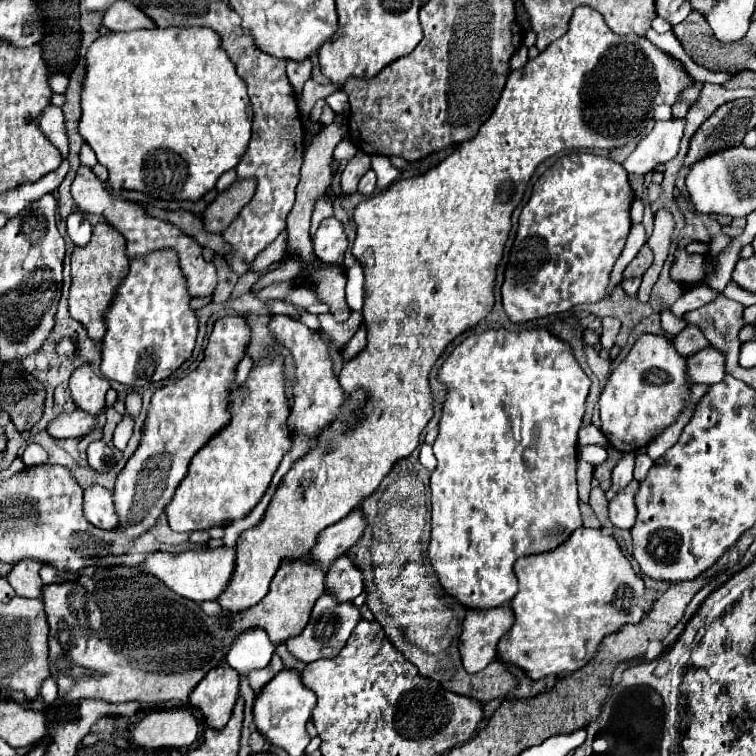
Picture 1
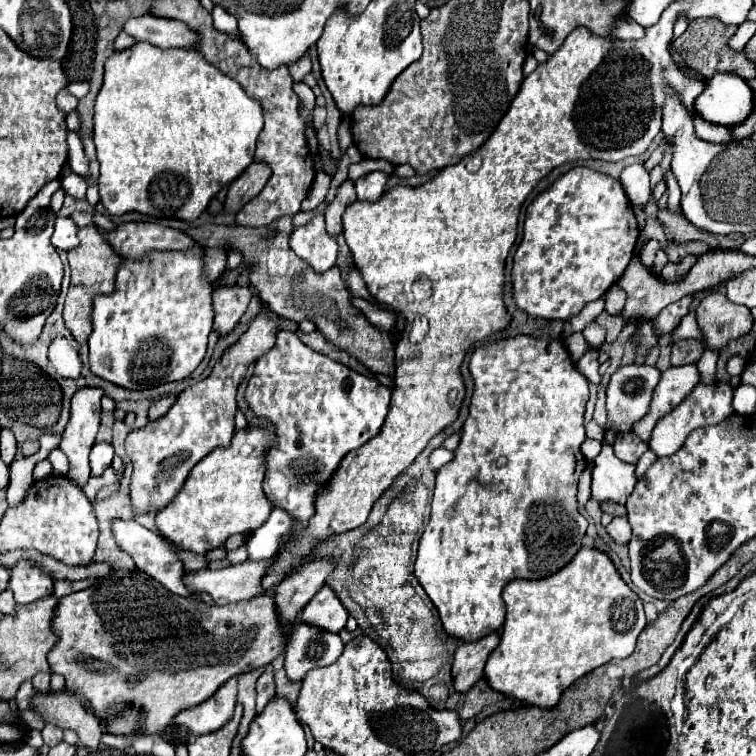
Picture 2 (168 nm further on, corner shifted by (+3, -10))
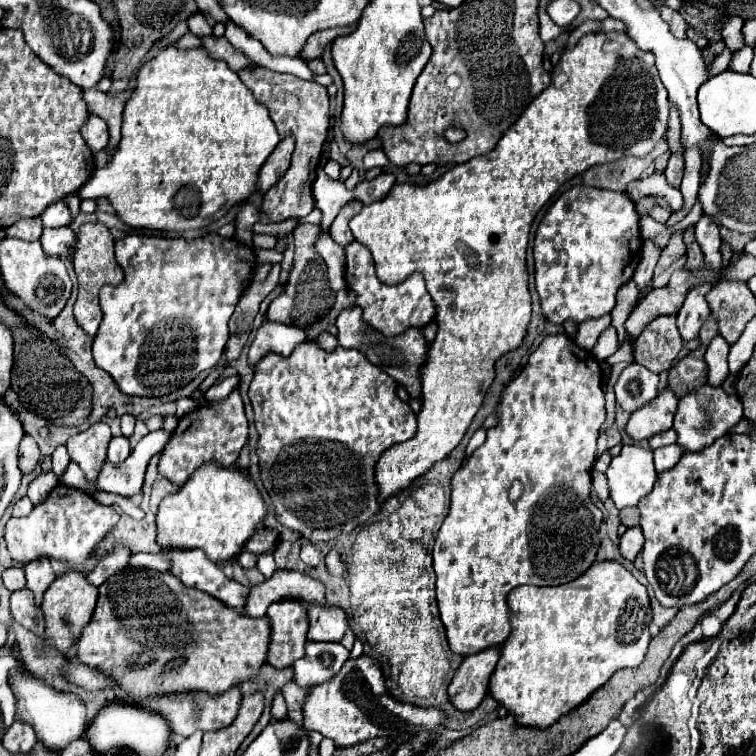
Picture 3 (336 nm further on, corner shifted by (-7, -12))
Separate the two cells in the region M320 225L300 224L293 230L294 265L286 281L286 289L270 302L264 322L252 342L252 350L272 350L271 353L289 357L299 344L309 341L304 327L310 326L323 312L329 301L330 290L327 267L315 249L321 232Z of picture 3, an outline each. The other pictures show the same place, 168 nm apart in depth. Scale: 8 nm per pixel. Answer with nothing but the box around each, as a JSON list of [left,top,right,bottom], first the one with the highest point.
[[265,223,330,327],[252,319,309,357]]

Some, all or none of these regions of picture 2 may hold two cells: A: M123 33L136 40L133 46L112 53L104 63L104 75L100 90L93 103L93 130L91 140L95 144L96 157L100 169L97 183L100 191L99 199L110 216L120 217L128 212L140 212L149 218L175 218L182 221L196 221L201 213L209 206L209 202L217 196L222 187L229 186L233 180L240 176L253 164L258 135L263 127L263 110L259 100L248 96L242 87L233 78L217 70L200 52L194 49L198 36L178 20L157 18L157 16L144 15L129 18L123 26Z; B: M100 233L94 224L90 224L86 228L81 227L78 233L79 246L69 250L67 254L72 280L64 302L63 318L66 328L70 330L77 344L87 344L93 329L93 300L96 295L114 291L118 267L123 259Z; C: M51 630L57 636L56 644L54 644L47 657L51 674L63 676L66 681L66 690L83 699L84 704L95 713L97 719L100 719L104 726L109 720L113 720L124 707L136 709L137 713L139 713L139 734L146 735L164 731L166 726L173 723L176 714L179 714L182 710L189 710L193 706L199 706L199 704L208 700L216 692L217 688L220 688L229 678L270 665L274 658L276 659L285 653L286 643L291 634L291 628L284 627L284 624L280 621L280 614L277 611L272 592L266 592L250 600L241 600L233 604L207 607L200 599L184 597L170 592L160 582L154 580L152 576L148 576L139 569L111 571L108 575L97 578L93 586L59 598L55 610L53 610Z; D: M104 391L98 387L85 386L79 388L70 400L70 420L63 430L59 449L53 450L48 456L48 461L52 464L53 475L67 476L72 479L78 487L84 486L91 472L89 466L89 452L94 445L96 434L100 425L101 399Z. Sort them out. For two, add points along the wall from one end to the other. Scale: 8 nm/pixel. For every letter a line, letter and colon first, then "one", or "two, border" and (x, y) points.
A: two, border (136, 41), (148, 41), (163, 48), (175, 46), (193, 48)
B: one
C: one
D: two, border (59, 448), (68, 460), (69, 466), (65, 473), (66, 475)

